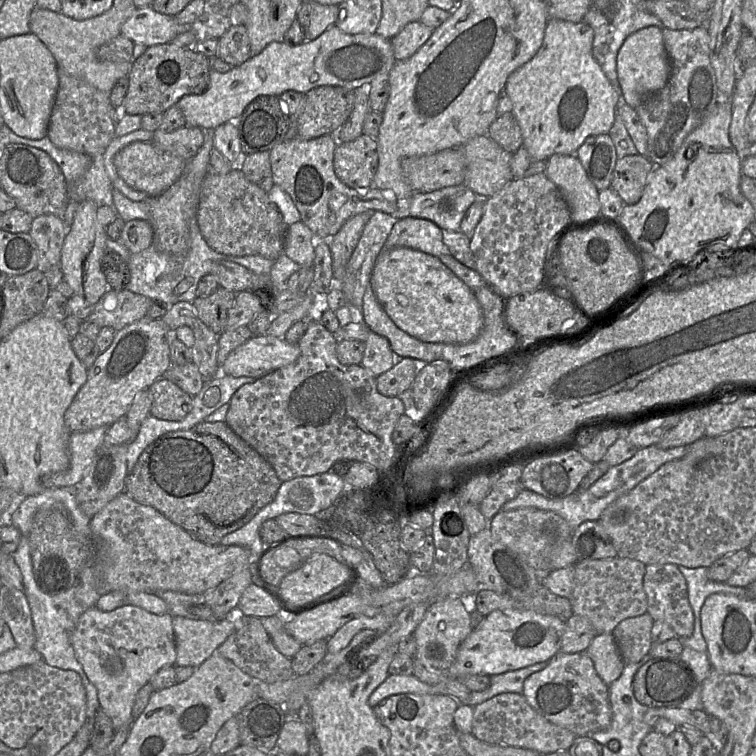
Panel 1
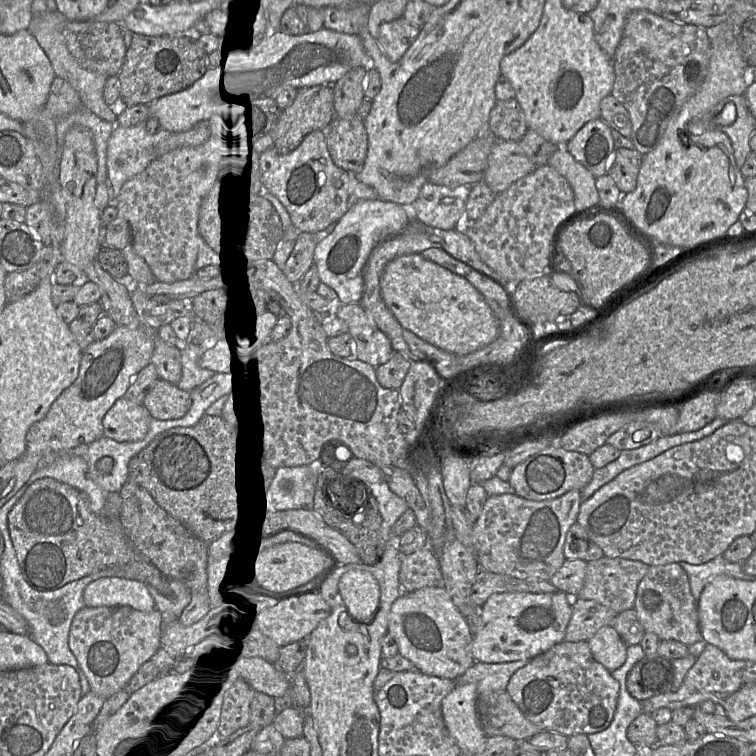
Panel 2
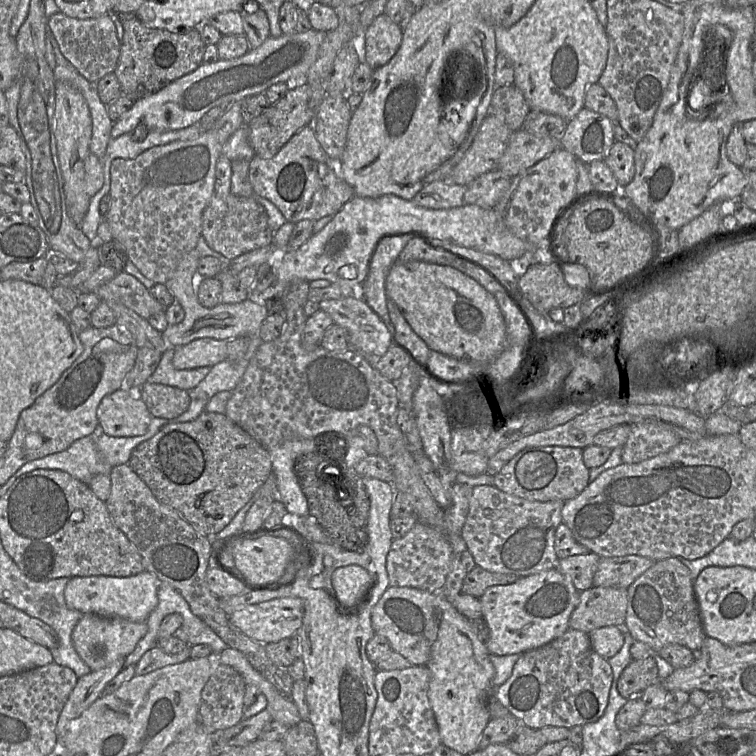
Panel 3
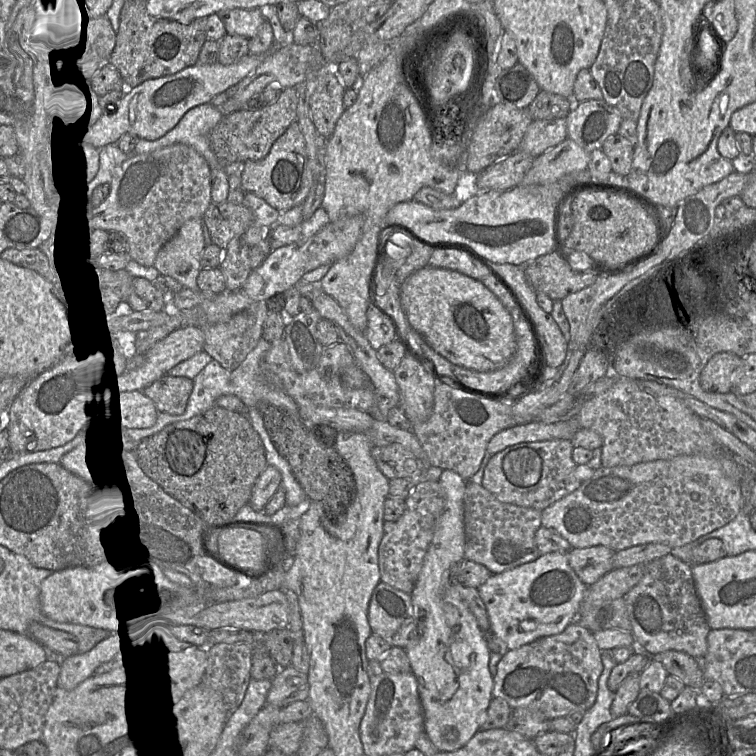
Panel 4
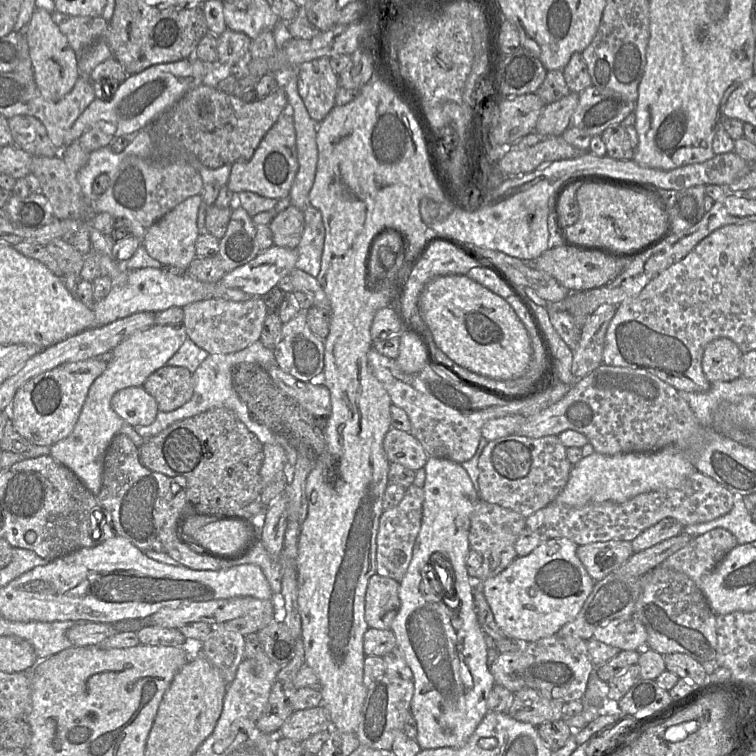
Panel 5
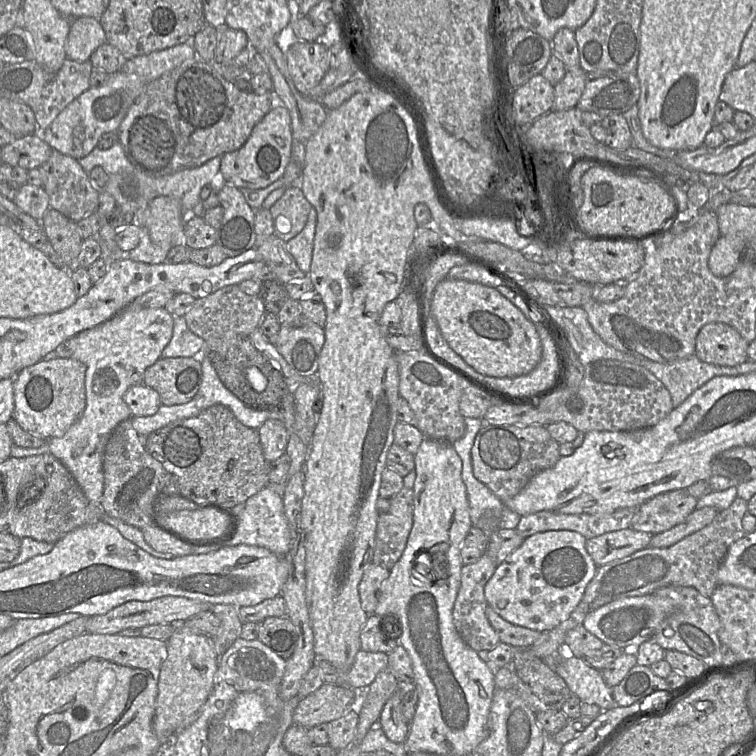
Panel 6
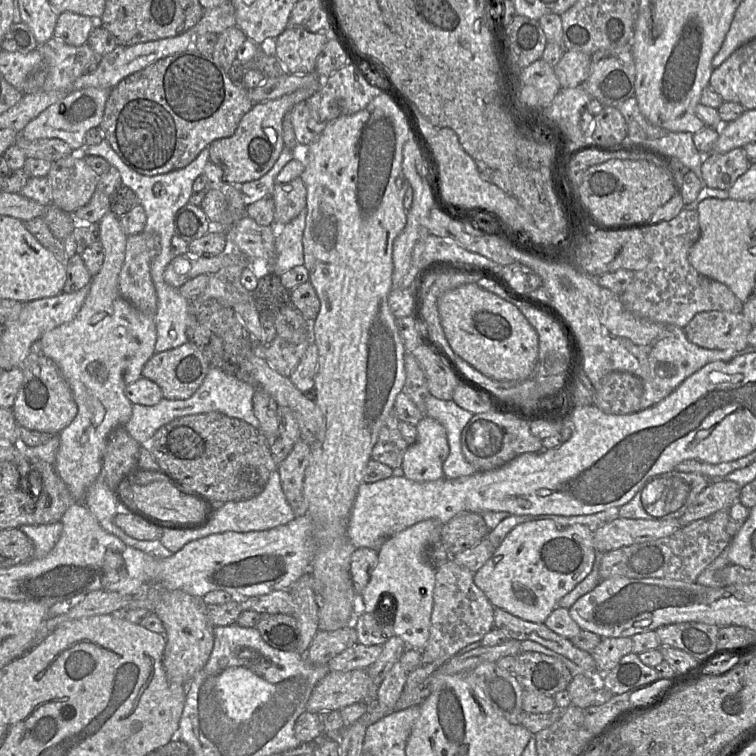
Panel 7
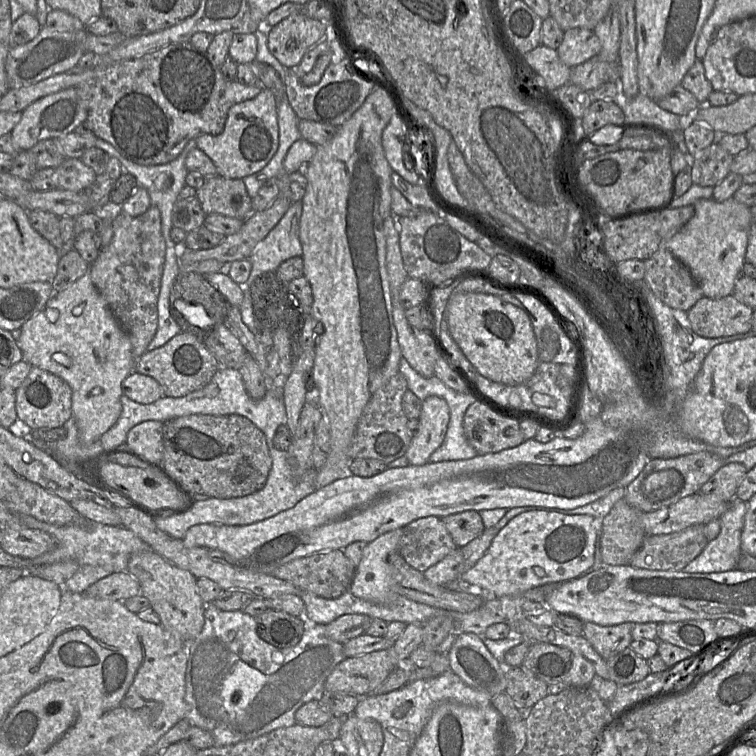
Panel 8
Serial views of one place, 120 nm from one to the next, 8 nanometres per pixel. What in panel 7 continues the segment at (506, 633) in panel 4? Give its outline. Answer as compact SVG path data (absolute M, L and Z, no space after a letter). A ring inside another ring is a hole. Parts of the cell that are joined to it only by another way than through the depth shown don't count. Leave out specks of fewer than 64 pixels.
M550 519L534 520L524 522L515 526L504 538L501 544L496 548L492 557L476 572L474 572L474 582L476 586L486 595L494 608L500 608L508 613L528 622L544 624L545 620L558 607L559 601L577 584L579 584L592 570L596 559L596 550L593 547L593 531L586 525L575 523L568 526L562 526Z

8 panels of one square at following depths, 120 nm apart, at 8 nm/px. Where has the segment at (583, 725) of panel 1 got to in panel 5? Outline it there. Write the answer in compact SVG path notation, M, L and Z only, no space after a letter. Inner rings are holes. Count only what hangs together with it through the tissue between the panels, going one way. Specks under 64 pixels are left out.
M552 635L538 641L522 643L517 652L499 653L489 669L495 684L507 688L512 693L531 688L548 699L567 703L582 700L594 664L588 653L587 640Z

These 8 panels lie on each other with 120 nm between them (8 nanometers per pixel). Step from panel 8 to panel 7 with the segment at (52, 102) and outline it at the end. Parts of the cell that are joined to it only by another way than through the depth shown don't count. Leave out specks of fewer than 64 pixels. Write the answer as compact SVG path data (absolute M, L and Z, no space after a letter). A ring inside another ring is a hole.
M93 87L71 91L32 119L20 136L27 140L57 138L66 142L74 153L79 153L85 147L86 132L91 128L99 127L109 93L110 89Z

